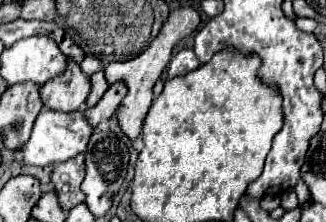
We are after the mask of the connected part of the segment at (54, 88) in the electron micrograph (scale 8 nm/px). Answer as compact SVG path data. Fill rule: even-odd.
M72 58L66 60L66 70L58 74L58 78L50 78L50 82L40 86L42 102L60 112L74 112L84 106L90 94L90 76L80 70Z

